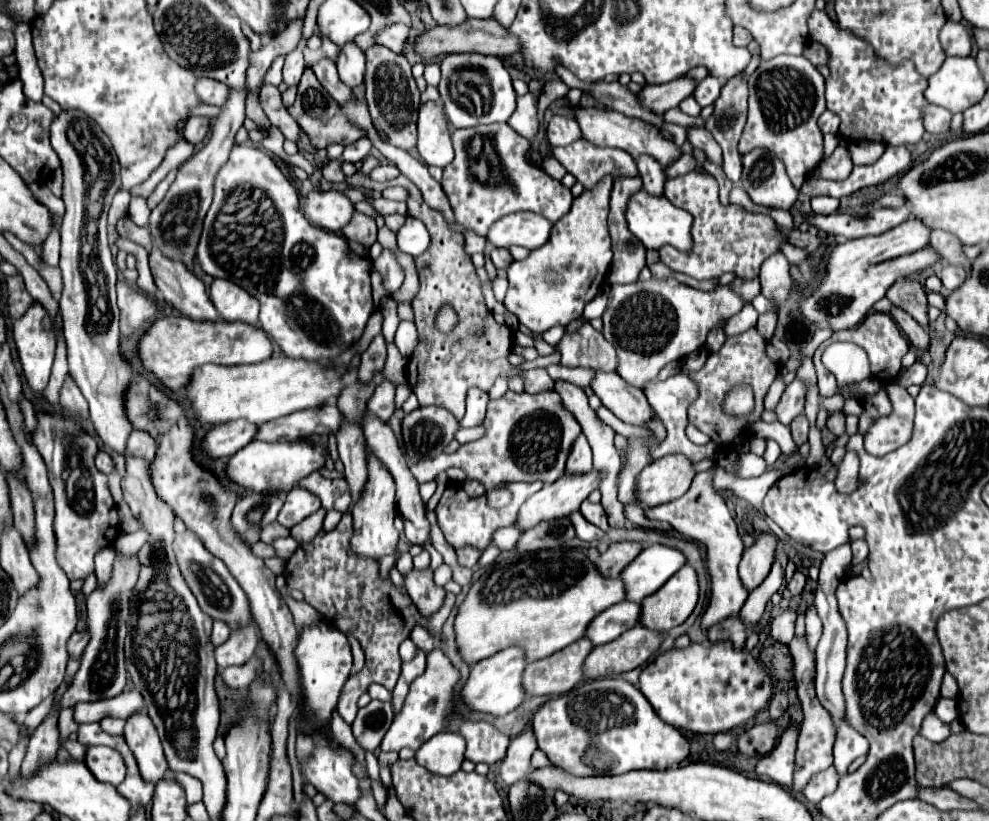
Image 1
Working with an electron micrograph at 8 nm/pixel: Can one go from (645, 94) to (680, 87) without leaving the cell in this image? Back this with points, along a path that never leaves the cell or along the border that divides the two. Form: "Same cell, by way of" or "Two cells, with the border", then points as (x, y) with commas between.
Same cell, by way of (663, 90)

